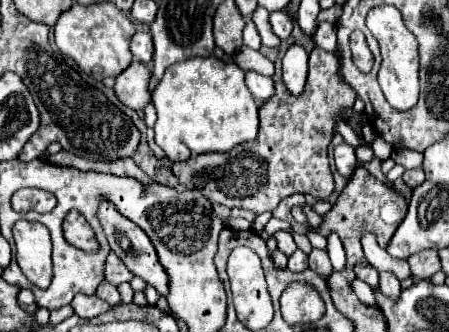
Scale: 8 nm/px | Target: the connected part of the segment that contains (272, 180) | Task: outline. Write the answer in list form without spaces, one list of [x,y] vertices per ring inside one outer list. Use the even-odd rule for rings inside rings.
[[[320,47],[310,53],[310,71],[304,93],[292,97],[282,83],[276,85],[276,95],[260,107],[258,137],[226,153],[192,155],[188,161],[174,165],[174,175],[188,189],[200,191],[212,203],[226,207],[250,209],[256,215],[274,211],[278,203],[294,193],[328,199],[334,191],[334,179],[328,163],[328,145],[334,135],[334,115],[352,107],[356,91],[338,75],[338,59]]]

